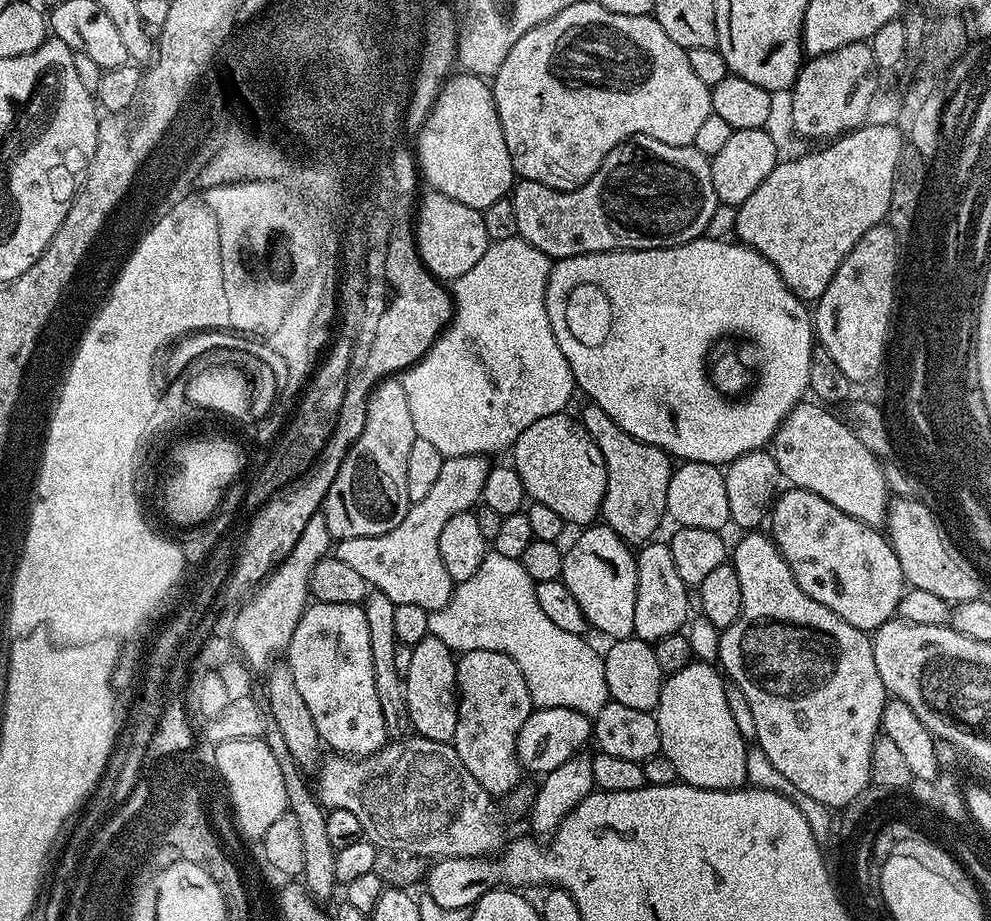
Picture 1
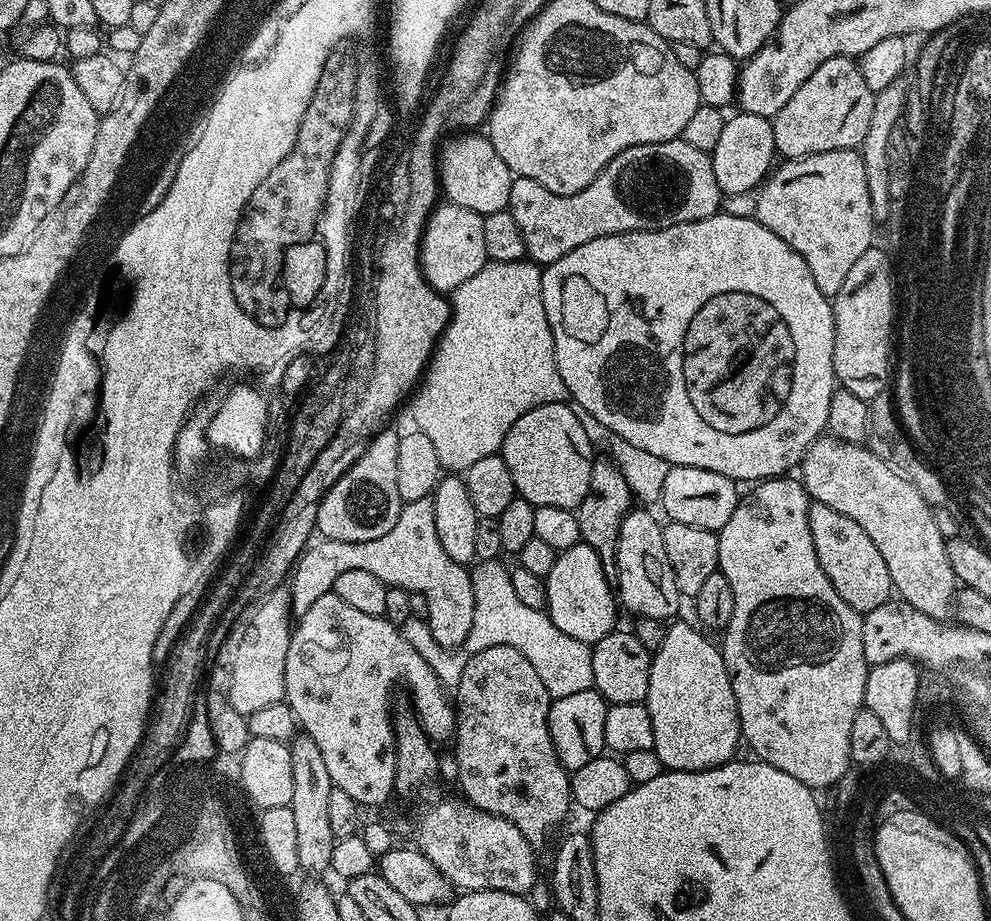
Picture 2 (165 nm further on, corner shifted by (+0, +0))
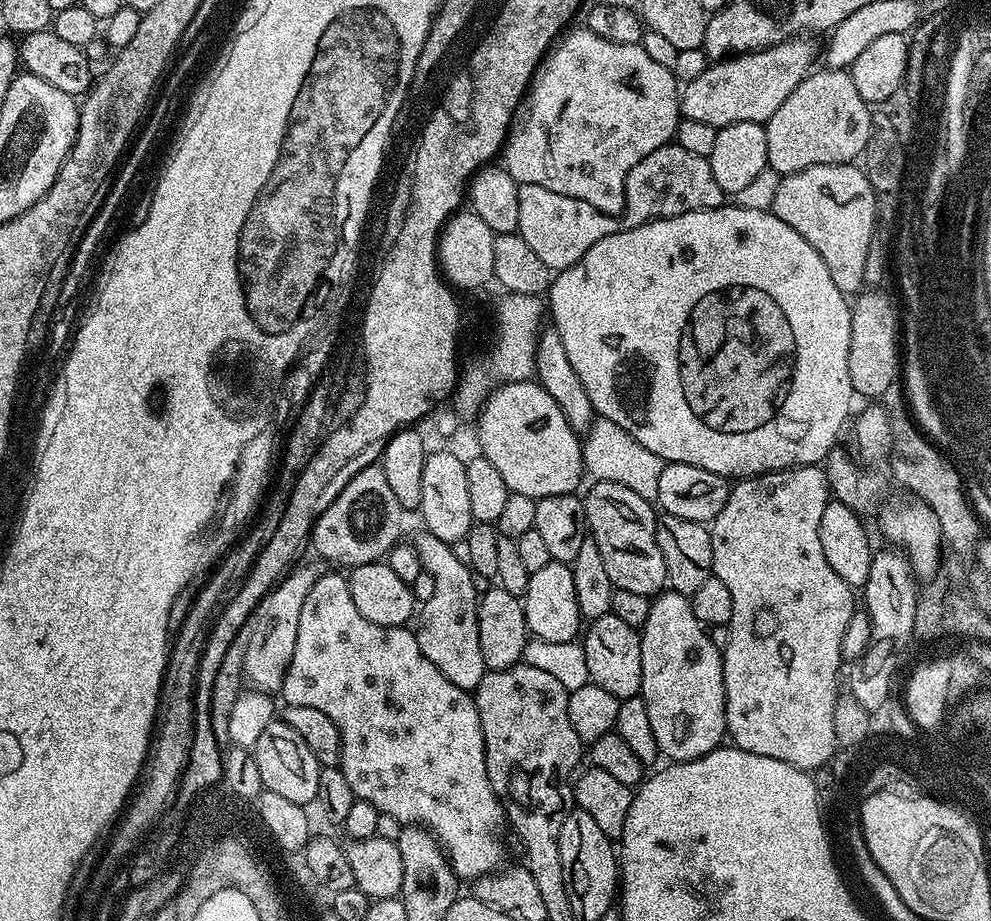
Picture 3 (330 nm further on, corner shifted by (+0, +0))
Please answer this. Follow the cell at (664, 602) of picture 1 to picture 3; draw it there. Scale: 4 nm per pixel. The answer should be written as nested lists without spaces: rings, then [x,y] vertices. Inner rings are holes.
[[[597,480],[592,486],[588,496],[583,497],[584,513],[588,519],[590,539],[595,542],[602,554],[602,563],[606,566],[606,574],[610,574],[613,589],[630,590],[633,594],[642,594],[649,598],[659,596],[665,591],[668,575],[666,574],[666,562],[662,558],[662,550],[658,550],[656,541],[657,509],[649,501],[643,500],[634,490],[618,482]]]

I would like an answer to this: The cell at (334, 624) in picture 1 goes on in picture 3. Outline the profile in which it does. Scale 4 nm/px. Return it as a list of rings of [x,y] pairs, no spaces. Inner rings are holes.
[[[321,574],[310,586],[310,594],[306,594],[306,602],[302,602],[302,610],[298,618],[298,642],[294,642],[294,658],[290,662],[288,671],[284,673],[284,686],[282,689],[283,703],[294,706],[311,706],[314,710],[322,710],[340,735],[340,763],[338,767],[342,774],[346,774],[346,782],[350,782],[350,790],[358,800],[370,802],[382,815],[389,815],[396,819],[402,826],[419,826],[427,828],[435,836],[440,847],[447,853],[448,860],[452,864],[452,871],[461,881],[475,882],[489,872],[497,871],[501,867],[500,859],[504,856],[504,844],[500,841],[500,820],[502,824],[502,809],[500,801],[496,799],[494,790],[490,786],[490,778],[486,774],[486,754],[484,753],[484,739],[482,738],[482,726],[478,718],[475,699],[465,689],[454,686],[450,678],[446,678],[422,654],[422,650],[416,641],[415,631],[411,627],[401,626],[387,628],[378,626],[374,622],[362,618],[354,607],[354,598],[350,598],[347,579],[341,576],[328,576]]]

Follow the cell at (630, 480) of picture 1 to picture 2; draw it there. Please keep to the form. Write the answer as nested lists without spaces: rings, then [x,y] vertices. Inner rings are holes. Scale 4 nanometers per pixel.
[[[603,458],[597,459],[592,465],[590,474],[590,490],[586,490],[586,498],[575,508],[578,518],[578,530],[583,543],[588,544],[598,554],[602,562],[602,574],[610,582],[618,578],[618,562],[616,551],[618,550],[618,530],[622,526],[625,516],[634,508],[634,495],[626,478],[619,472],[612,460]]]

